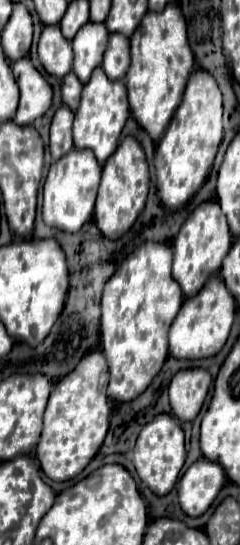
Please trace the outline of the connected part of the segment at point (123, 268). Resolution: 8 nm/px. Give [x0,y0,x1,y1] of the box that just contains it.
[100,242,183,402]

